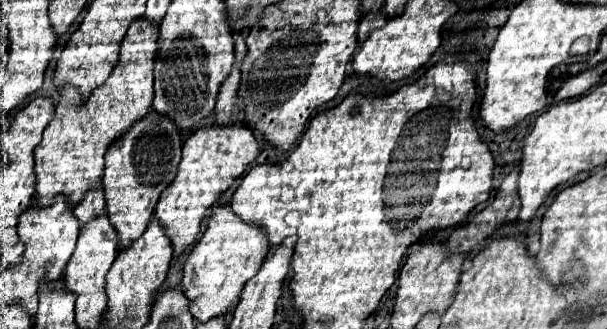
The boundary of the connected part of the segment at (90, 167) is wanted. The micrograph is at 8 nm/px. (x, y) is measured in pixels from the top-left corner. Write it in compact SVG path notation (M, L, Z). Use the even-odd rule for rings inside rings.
M136 19L122 45L120 59L110 77L98 85L88 101L82 101L74 87L66 87L58 95L56 115L44 129L40 145L34 149L36 155L36 199L40 207L48 207L56 195L62 195L70 207L80 203L80 197L88 189L100 185L104 173L104 153L112 141L122 137L134 121L140 121L144 113L150 111L154 99L154 59L156 59L156 39L158 27L146 19Z

